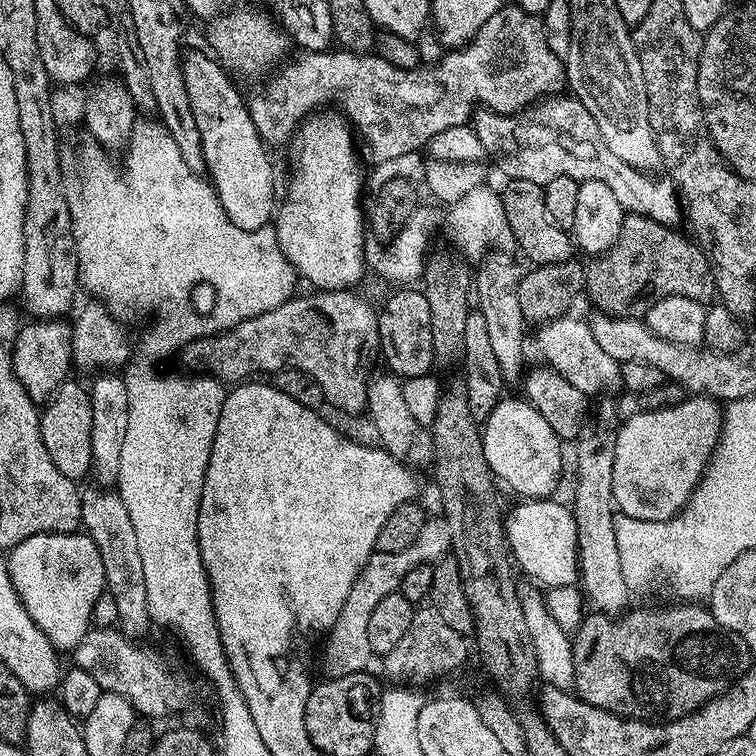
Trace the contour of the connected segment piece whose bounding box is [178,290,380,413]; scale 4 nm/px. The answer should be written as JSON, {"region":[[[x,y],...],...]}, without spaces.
{"region":[[[316,290],[311,294],[313,296],[293,295],[282,306],[266,310],[266,314],[244,320],[238,326],[227,328],[225,332],[192,340],[179,353],[178,360],[189,368],[185,368],[189,373],[207,374],[228,386],[259,377],[256,376],[259,372],[275,374],[284,368],[302,370],[310,374],[318,386],[322,386],[325,401],[329,405],[333,404],[344,412],[363,413],[368,407],[368,382],[373,371],[372,363],[378,360],[380,352],[380,318],[377,309],[372,309],[362,297],[355,296],[356,292],[352,290]]]}

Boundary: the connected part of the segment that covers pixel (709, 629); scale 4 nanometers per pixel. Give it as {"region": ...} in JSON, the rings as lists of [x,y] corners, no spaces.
{"region":[[[676,602],[673,608],[636,608],[625,611],[623,614],[613,618],[607,612],[593,611],[585,615],[584,621],[579,628],[575,629],[572,636],[572,653],[574,654],[574,690],[585,704],[593,704],[607,712],[613,712],[619,716],[629,716],[632,720],[660,721],[677,720],[680,716],[689,716],[696,712],[708,700],[715,696],[721,696],[723,692],[732,687],[734,681],[743,676],[754,664],[754,653],[742,642],[740,636],[733,636],[727,628],[723,628],[718,621],[712,617],[707,607],[696,602]]]}

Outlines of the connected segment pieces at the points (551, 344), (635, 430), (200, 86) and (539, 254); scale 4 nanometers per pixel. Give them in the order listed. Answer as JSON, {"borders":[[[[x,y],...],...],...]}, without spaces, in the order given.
{"borders":[[[[565,314],[557,320],[551,320],[539,325],[535,329],[536,344],[540,347],[540,352],[544,355],[543,363],[553,368],[571,385],[587,394],[600,392],[603,388],[620,388],[622,381],[620,378],[621,363],[606,354],[602,346],[592,333],[592,325],[587,319],[575,320],[572,314]]],[[[689,395],[674,406],[662,410],[633,411],[632,417],[625,419],[616,431],[614,446],[614,486],[612,499],[615,507],[623,515],[646,522],[662,522],[674,518],[688,505],[692,492],[704,476],[708,461],[716,451],[720,440],[720,427],[724,425],[724,408],[711,396]]],[[[185,51],[180,69],[186,82],[186,94],[190,98],[190,110],[194,110],[194,122],[198,125],[198,134],[202,136],[207,179],[234,226],[251,232],[269,227],[278,207],[276,172],[268,157],[269,149],[258,134],[248,113],[245,97],[240,97],[235,82],[231,80],[233,77],[215,55],[205,52]]],[[[508,180],[498,195],[502,202],[502,210],[506,214],[508,235],[520,247],[520,252],[533,265],[553,264],[573,259],[574,240],[571,235],[546,210],[544,185],[529,180]]]]}

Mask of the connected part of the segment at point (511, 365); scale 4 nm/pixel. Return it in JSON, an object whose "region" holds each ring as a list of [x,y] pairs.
{"region":[[[496,250],[483,261],[484,265],[474,272],[474,300],[478,303],[478,311],[482,318],[486,318],[487,332],[490,343],[494,349],[494,359],[502,369],[502,378],[505,385],[519,385],[525,378],[526,365],[524,366],[524,328],[526,321],[522,314],[522,306],[518,302],[518,282],[521,269],[516,269],[515,264],[506,253]]]}

